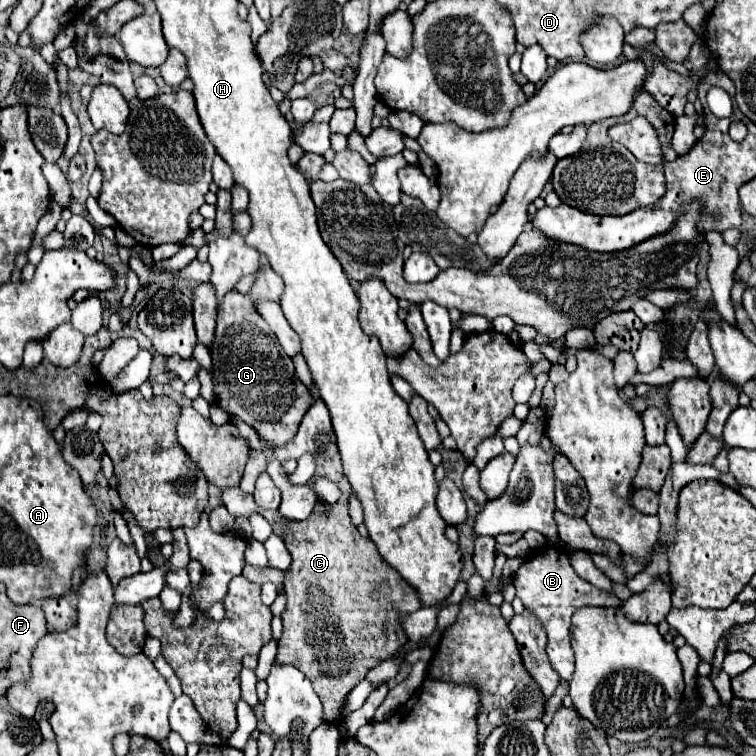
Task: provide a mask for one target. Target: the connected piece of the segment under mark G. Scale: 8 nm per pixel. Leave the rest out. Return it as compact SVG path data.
M230 291L224 295L222 303L218 303L216 333L210 345L210 355L218 407L252 425L270 449L284 447L292 441L304 413L314 405L316 397L294 375L292 359L282 351L282 345L274 339L274 333L256 313L246 295Z

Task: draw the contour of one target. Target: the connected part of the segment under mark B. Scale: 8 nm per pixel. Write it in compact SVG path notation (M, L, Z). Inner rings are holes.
M560 553L560 557L550 559L550 561L526 559L520 565L520 569L512 575L512 583L516 587L516 597L520 597L524 607L540 619L540 623L544 625L544 629L548 633L548 657L550 657L554 671L558 669L558 675L564 681L570 681L572 671L574 671L574 653L570 649L570 631L568 631L572 613L584 605L602 605L602 607L618 609L622 605L622 601L614 593L600 591L594 585L580 579L574 573L572 565L564 553Z

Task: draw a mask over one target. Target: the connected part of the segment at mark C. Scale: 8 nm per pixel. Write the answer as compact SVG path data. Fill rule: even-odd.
M348 479L340 481L340 489L342 497L338 503L330 505L330 515L312 513L304 521L292 521L292 531L284 539L286 549L292 555L292 565L284 577L288 605L282 613L284 633L280 637L280 653L274 661L274 665L296 665L312 681L312 687L322 701L324 721L328 725L336 725L336 717L344 713L346 695L354 689L354 685L360 683L380 661L396 655L396 651L408 641L400 629L398 615L412 613L422 607L416 589L384 563L374 541L362 537L350 521L348 499L352 495L352 487Z

